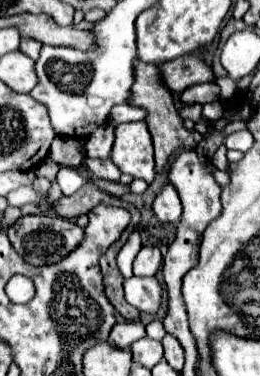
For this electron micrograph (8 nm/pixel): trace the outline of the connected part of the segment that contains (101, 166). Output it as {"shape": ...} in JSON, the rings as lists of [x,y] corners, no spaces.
{"shape":[[[86,158],[86,164],[88,164],[88,170],[96,178],[104,178],[104,180],[110,180],[110,182],[120,180],[120,170],[114,166],[114,162],[110,158],[108,160],[90,160],[90,158]]]}

